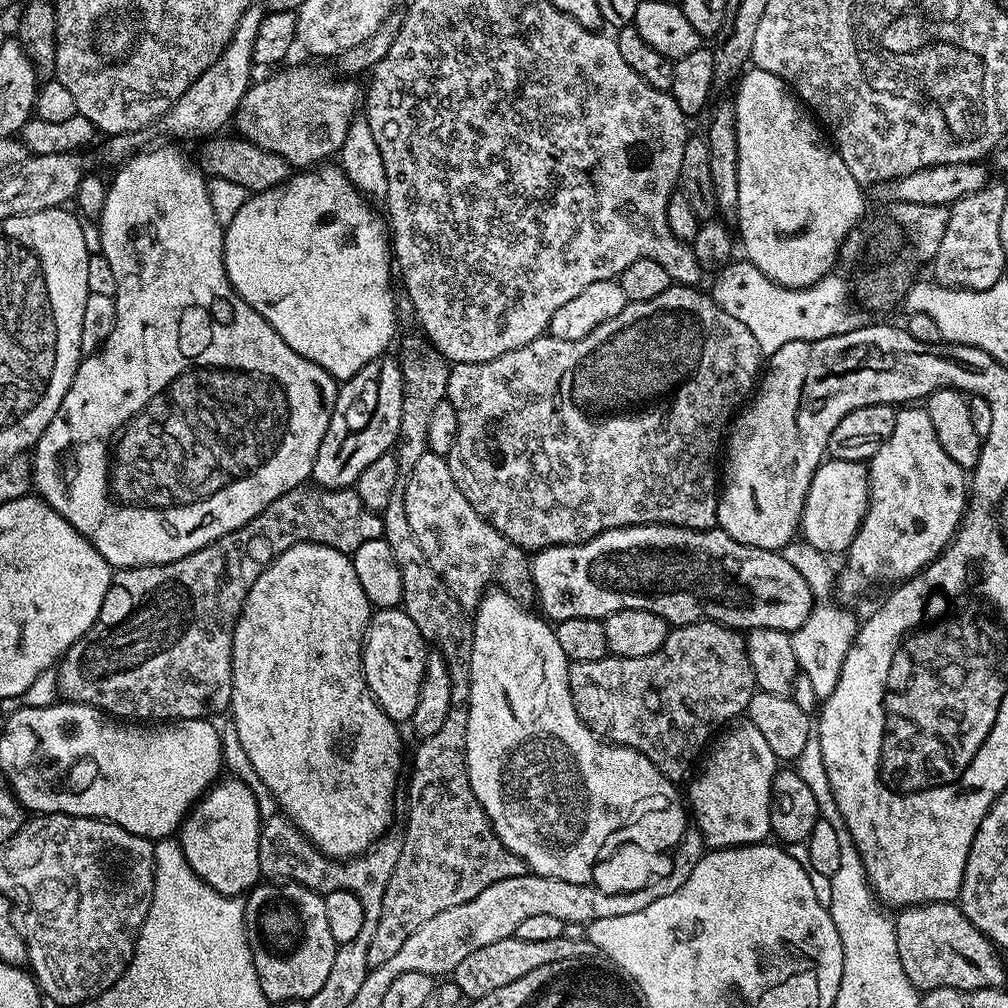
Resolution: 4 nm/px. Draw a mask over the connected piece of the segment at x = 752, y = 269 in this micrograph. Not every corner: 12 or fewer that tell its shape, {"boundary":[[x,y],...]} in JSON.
{"boundary":[[748,259],[710,295],[754,334],[761,357],[786,342],[864,327],[848,284],[786,288]]}

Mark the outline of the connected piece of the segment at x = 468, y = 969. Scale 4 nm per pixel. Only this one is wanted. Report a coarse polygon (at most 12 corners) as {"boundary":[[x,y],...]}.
{"boundary":[[571,934],[550,942],[507,936],[462,958],[450,978],[482,998],[538,966],[587,961]]}

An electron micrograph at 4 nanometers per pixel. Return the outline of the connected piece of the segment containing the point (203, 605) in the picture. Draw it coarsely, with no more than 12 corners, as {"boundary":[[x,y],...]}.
{"boundary":[[301,486],[165,564],[121,568],[55,669],[128,722],[232,707],[246,598],[286,550],[384,534]]}

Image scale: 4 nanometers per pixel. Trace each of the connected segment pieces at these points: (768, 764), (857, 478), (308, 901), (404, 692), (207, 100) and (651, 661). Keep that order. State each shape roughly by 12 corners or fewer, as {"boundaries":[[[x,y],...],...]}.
{"boundaries":[[[729,723],[686,788],[709,849],[767,841],[774,750]],[[825,459],[799,531],[847,553],[868,509],[868,465]],[[257,883],[244,929],[262,994],[305,1001],[338,946],[324,896]],[[403,607],[364,632],[366,686],[392,720],[411,721],[429,651]],[[265,9],[244,11],[226,50],[156,121],[184,142],[233,123],[254,83]],[[712,620],[569,663],[578,718],[673,782],[758,690]]]}

